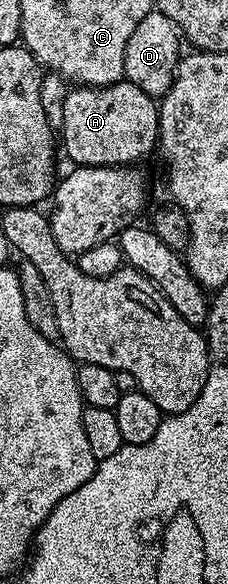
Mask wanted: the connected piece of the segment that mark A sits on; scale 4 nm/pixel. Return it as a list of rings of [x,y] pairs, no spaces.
[[[126,81],[112,87],[68,90],[61,128],[61,151],[80,167],[124,167],[139,162],[159,141],[159,108],[156,100]]]

